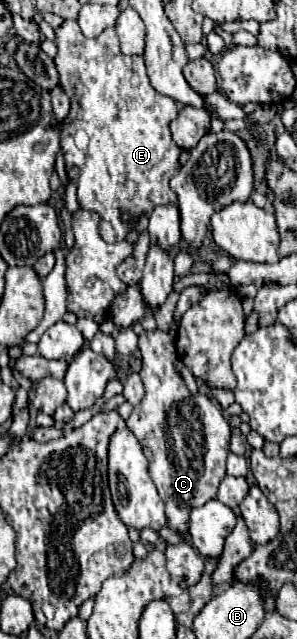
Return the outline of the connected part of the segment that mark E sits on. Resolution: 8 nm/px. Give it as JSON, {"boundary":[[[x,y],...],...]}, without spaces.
{"boundary":[[[64,20],[56,32],[58,54],[54,58],[60,86],[68,94],[72,108],[68,118],[62,122],[62,152],[66,160],[68,178],[78,188],[80,208],[94,210],[102,218],[102,238],[106,242],[118,242],[126,238],[128,224],[120,220],[120,212],[126,210],[134,216],[150,214],[160,204],[176,204],[176,194],[170,190],[170,178],[180,170],[178,156],[180,148],[172,142],[168,124],[176,118],[178,106],[172,98],[158,94],[146,74],[142,56],[126,56],[118,46],[114,28],[106,28],[96,38],[86,38],[76,20]]]}

